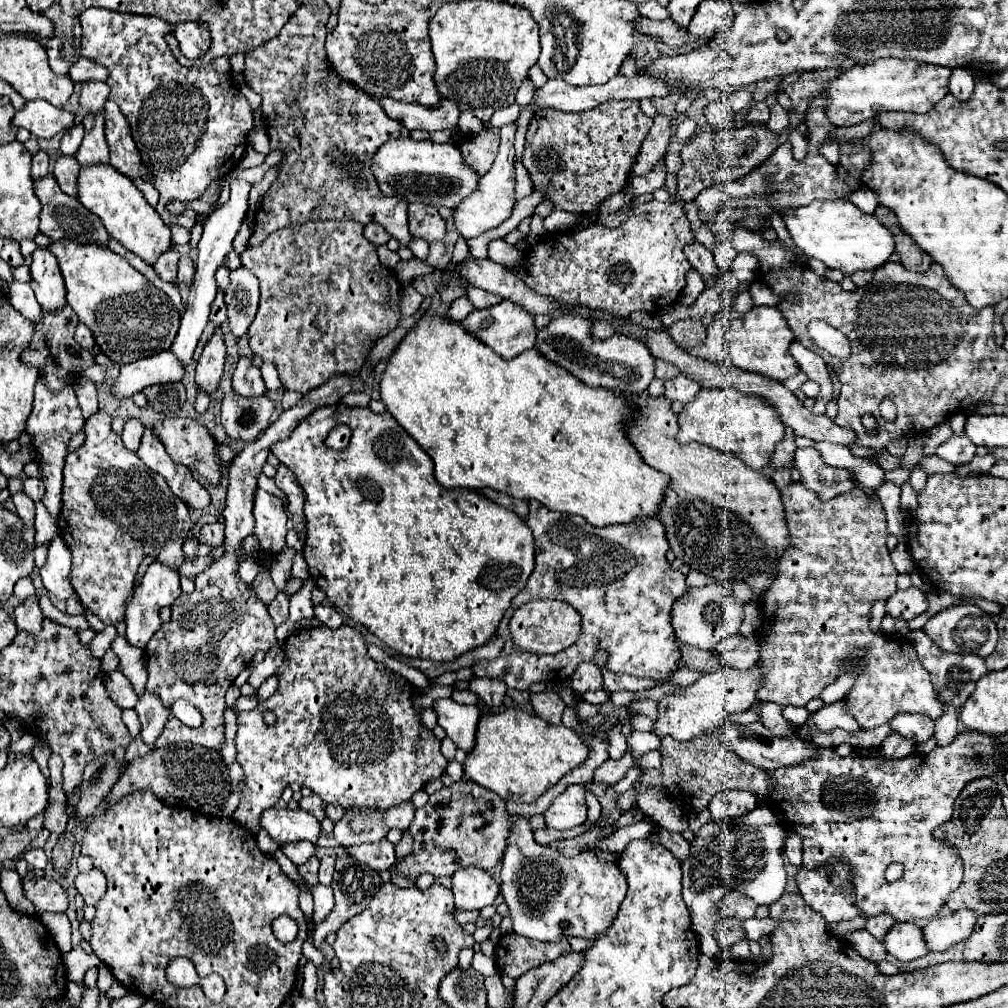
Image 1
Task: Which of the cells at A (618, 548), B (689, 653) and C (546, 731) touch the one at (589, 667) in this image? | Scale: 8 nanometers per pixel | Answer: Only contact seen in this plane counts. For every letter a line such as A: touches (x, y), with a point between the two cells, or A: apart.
A: touches (578, 665)
B: apart
C: apart

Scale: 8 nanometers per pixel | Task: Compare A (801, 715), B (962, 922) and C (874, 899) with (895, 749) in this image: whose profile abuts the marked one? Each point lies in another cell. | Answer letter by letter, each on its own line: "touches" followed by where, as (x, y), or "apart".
A: apart
B: apart
C: touches (894, 758)

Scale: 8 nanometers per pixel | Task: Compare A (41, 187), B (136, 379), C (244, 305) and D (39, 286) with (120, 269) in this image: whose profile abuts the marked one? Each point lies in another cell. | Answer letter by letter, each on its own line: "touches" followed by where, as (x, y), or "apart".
A: touches (79, 242)
B: touches (145, 356)
C: apart
D: touches (60, 273)

